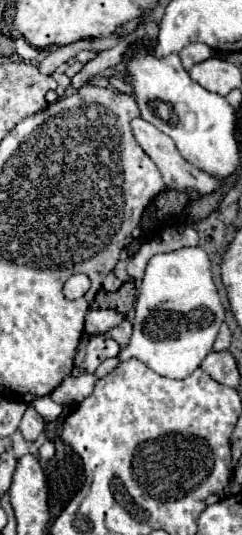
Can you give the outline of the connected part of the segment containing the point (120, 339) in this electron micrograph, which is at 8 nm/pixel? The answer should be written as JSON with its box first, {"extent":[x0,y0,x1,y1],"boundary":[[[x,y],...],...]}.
{"extent":[106,320,132,348],"boundary":[[[124,320],[120,326],[114,326],[112,330],[106,332],[110,338],[114,338],[122,348],[130,342],[130,336],[132,336],[132,324],[130,320]]]}

